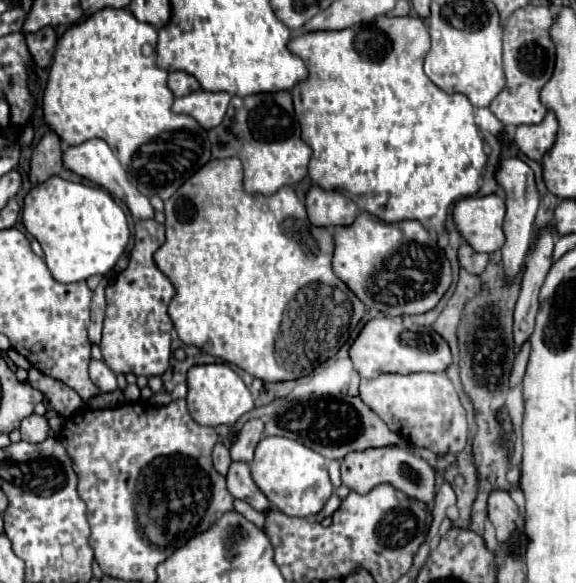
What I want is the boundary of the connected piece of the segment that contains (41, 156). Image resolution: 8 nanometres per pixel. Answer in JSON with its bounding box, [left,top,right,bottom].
[30,133,82,185]

